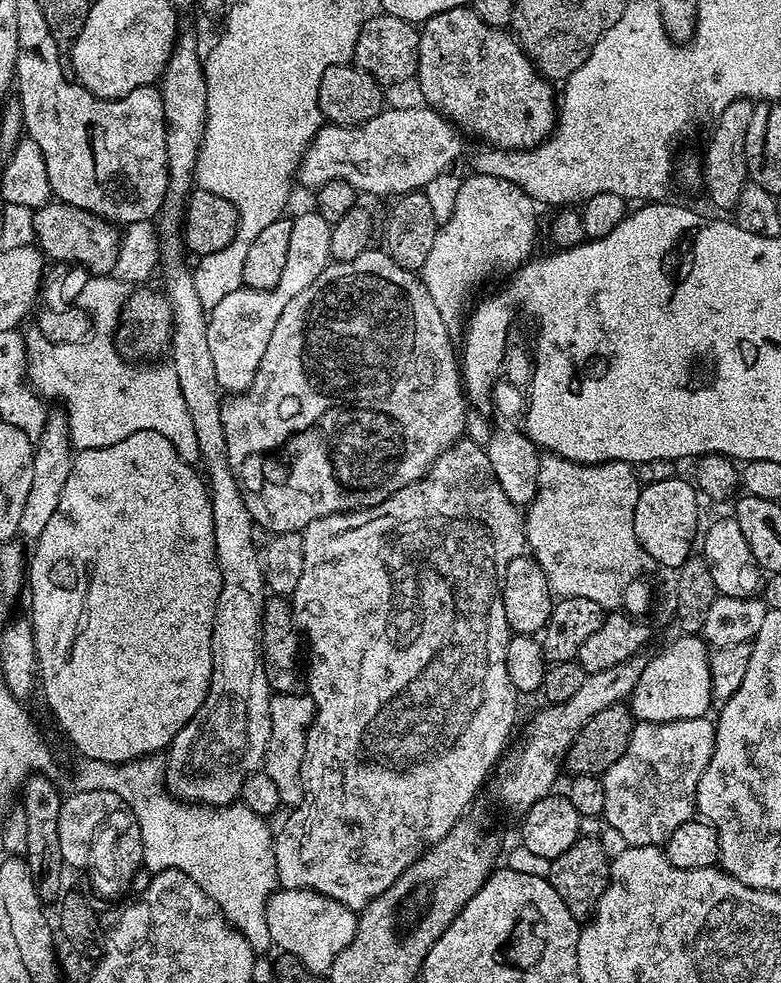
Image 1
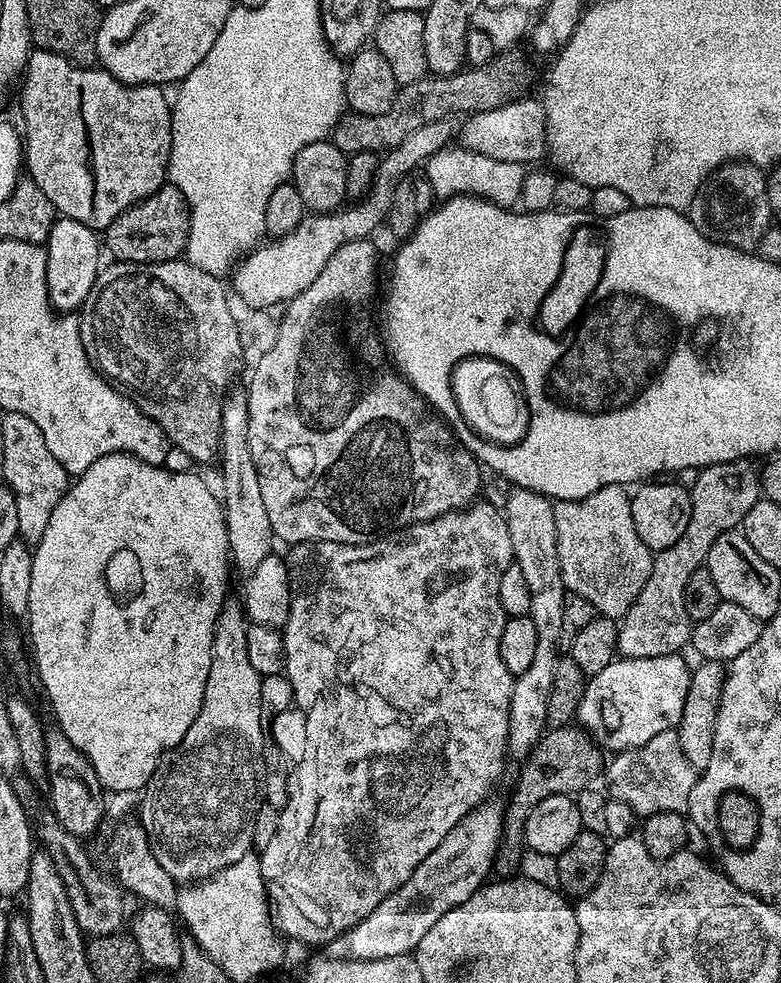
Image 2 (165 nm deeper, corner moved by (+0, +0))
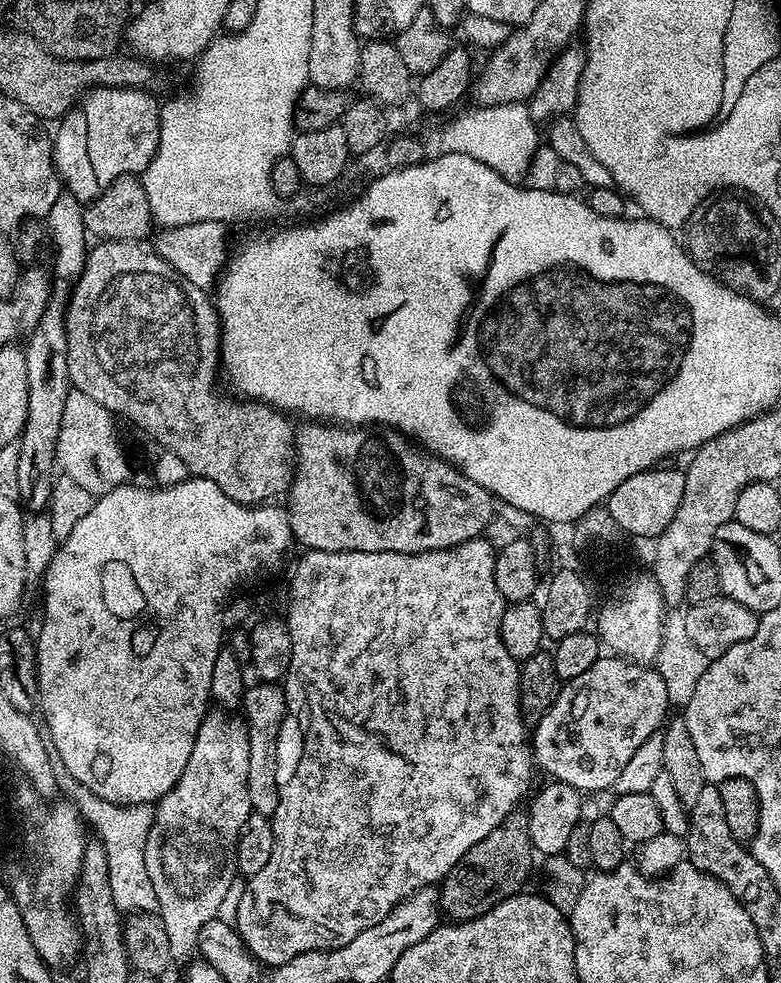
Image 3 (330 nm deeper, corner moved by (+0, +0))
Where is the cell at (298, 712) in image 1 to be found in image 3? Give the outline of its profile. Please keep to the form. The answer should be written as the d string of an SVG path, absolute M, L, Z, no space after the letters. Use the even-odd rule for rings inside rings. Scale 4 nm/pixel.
M256 682L256 685L245 687L242 708L252 712L246 716L248 737L250 738L250 775L246 781L250 790L250 806L253 813L269 818L278 810L282 776L276 771L280 768L280 723L284 720L284 711L290 708L284 698L283 687L276 682Z

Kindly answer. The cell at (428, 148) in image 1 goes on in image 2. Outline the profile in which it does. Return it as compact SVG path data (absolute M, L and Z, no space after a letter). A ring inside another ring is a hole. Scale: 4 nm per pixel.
M521 98L512 100L508 104L498 106L494 110L486 110L485 112L475 113L465 126L462 126L462 136L464 132L463 147L489 155L490 158L500 159L504 162L520 163L528 166L531 160L545 159L546 153L549 151L548 146L548 109L539 99Z

